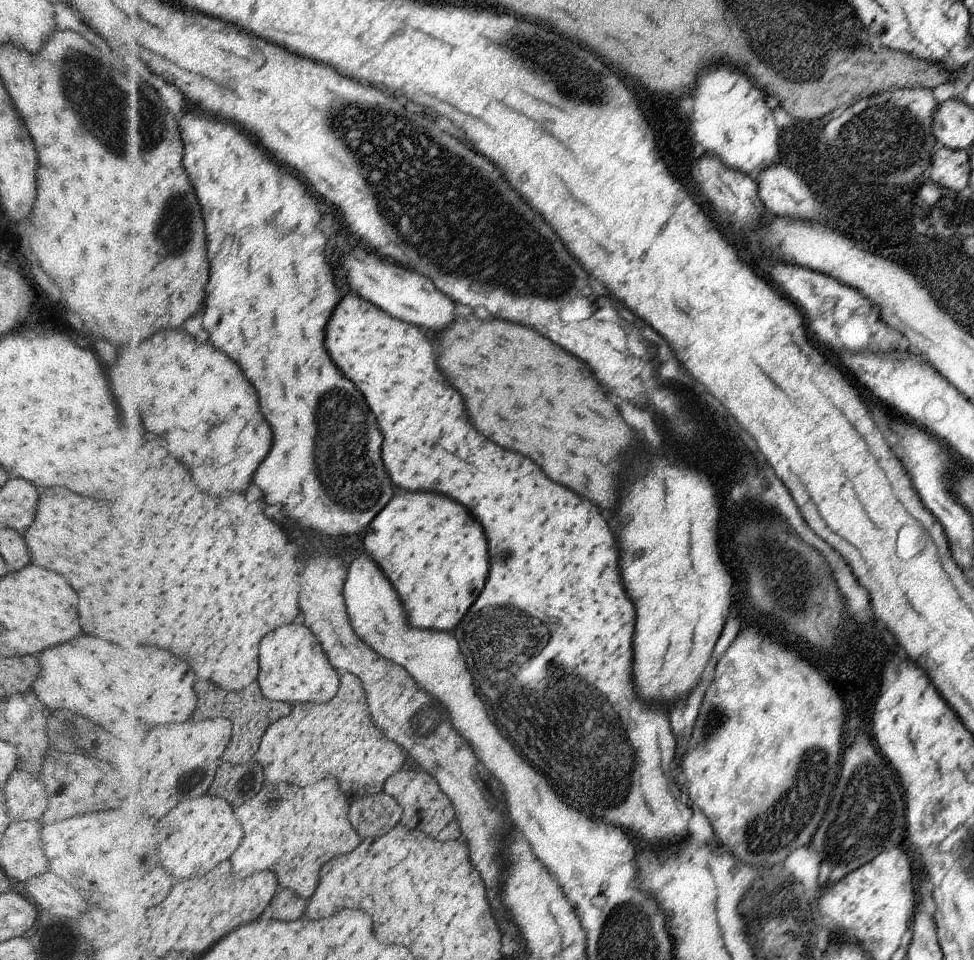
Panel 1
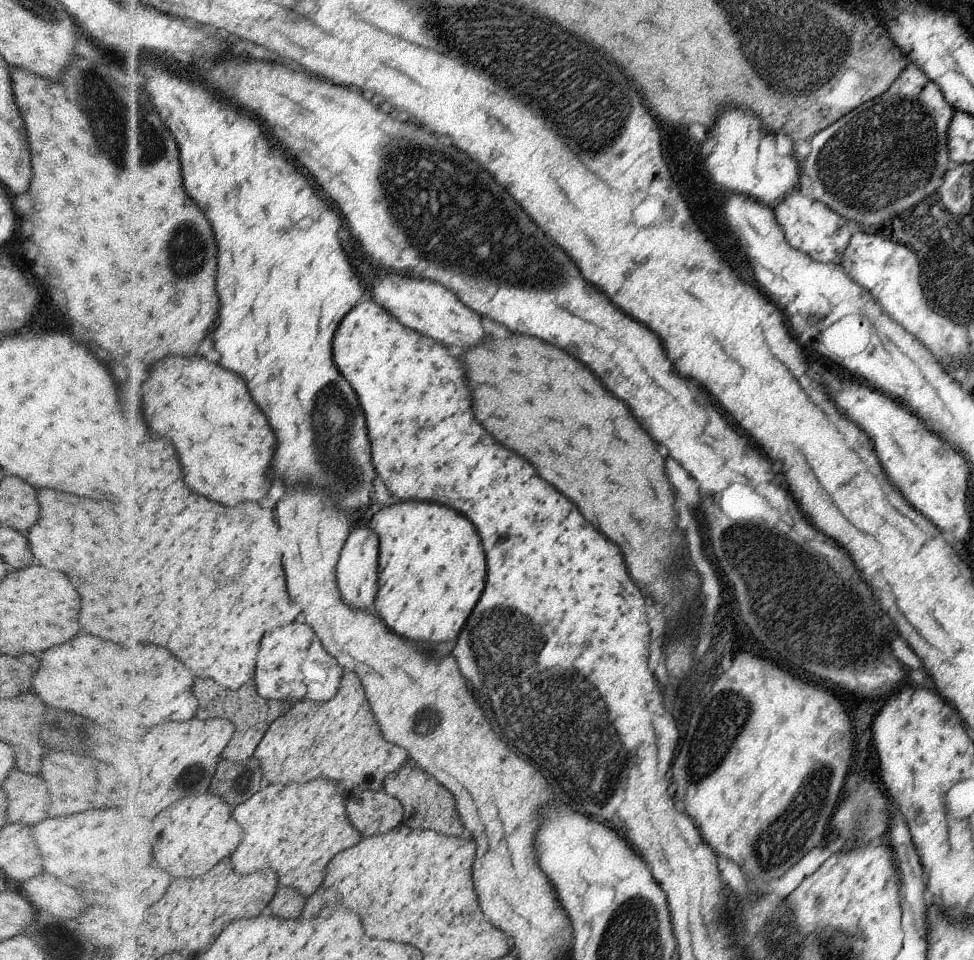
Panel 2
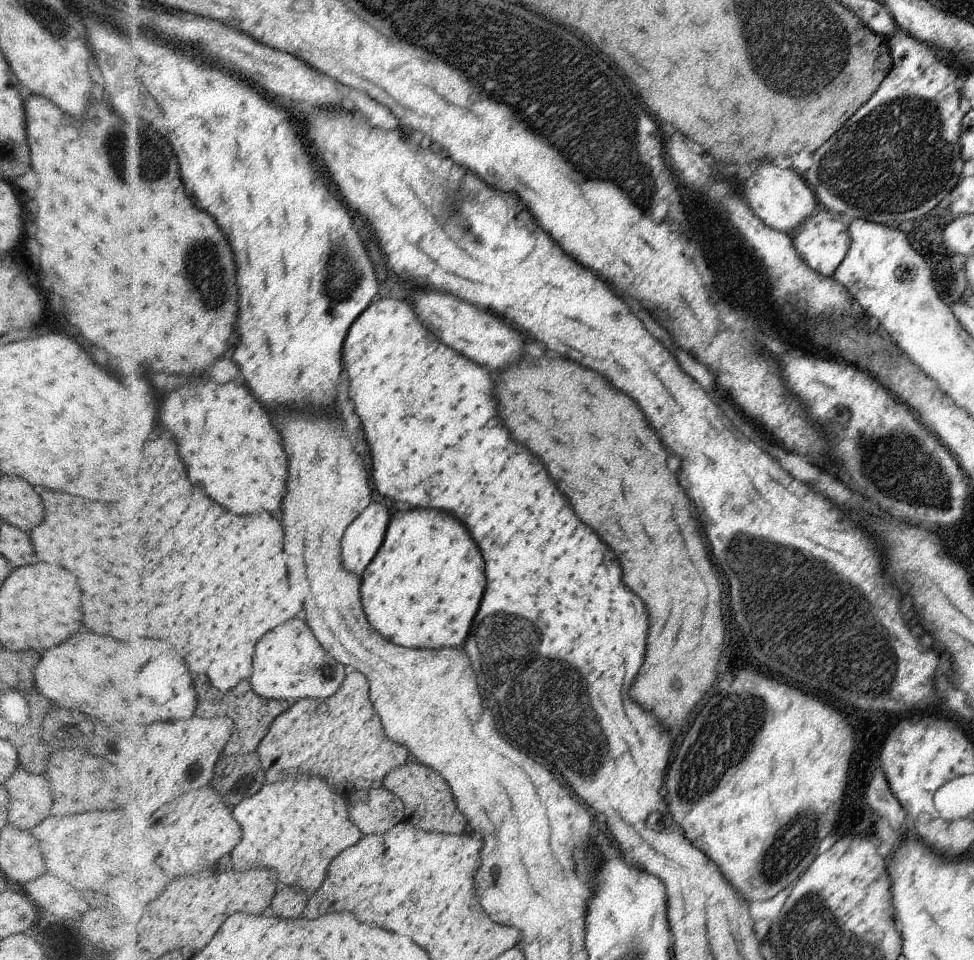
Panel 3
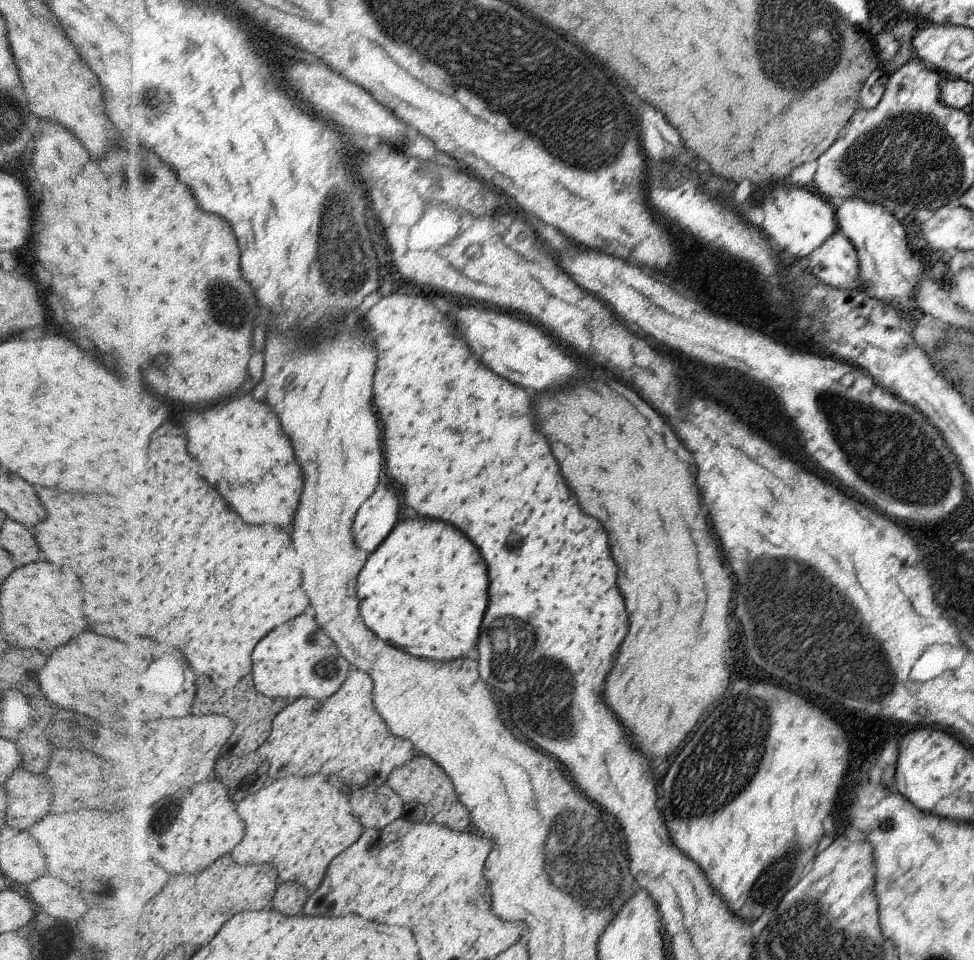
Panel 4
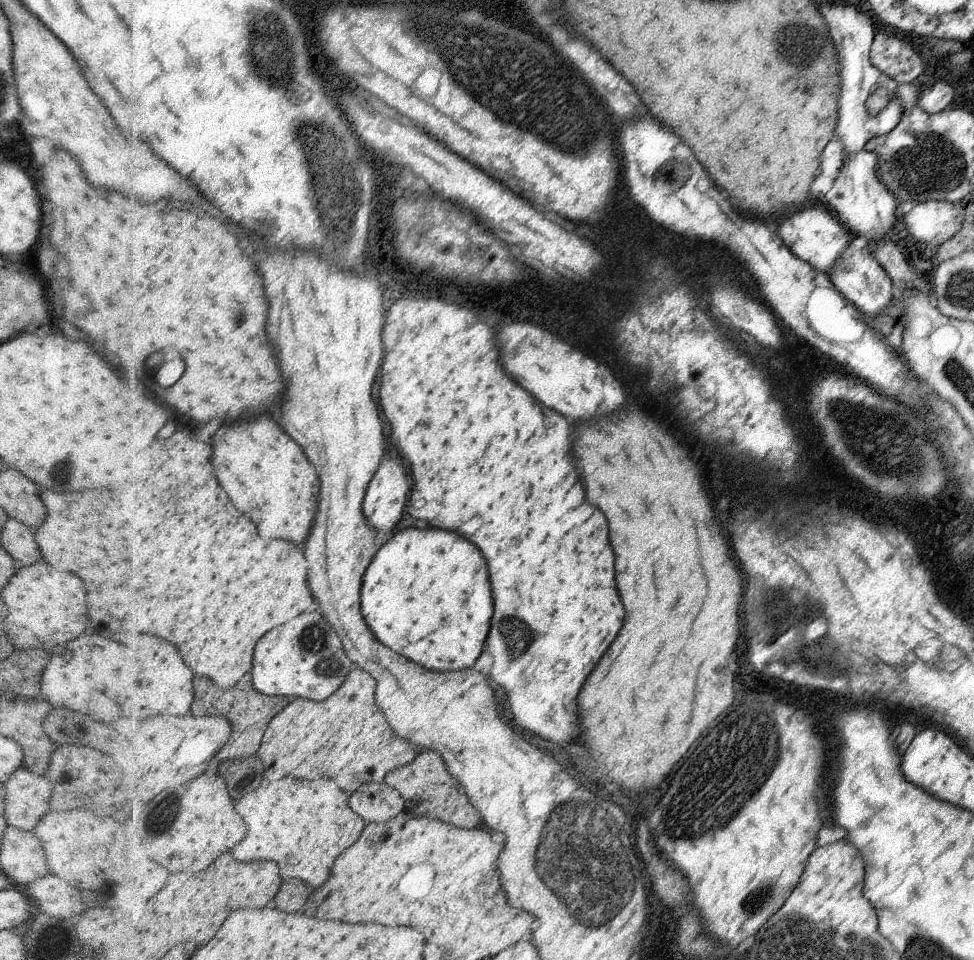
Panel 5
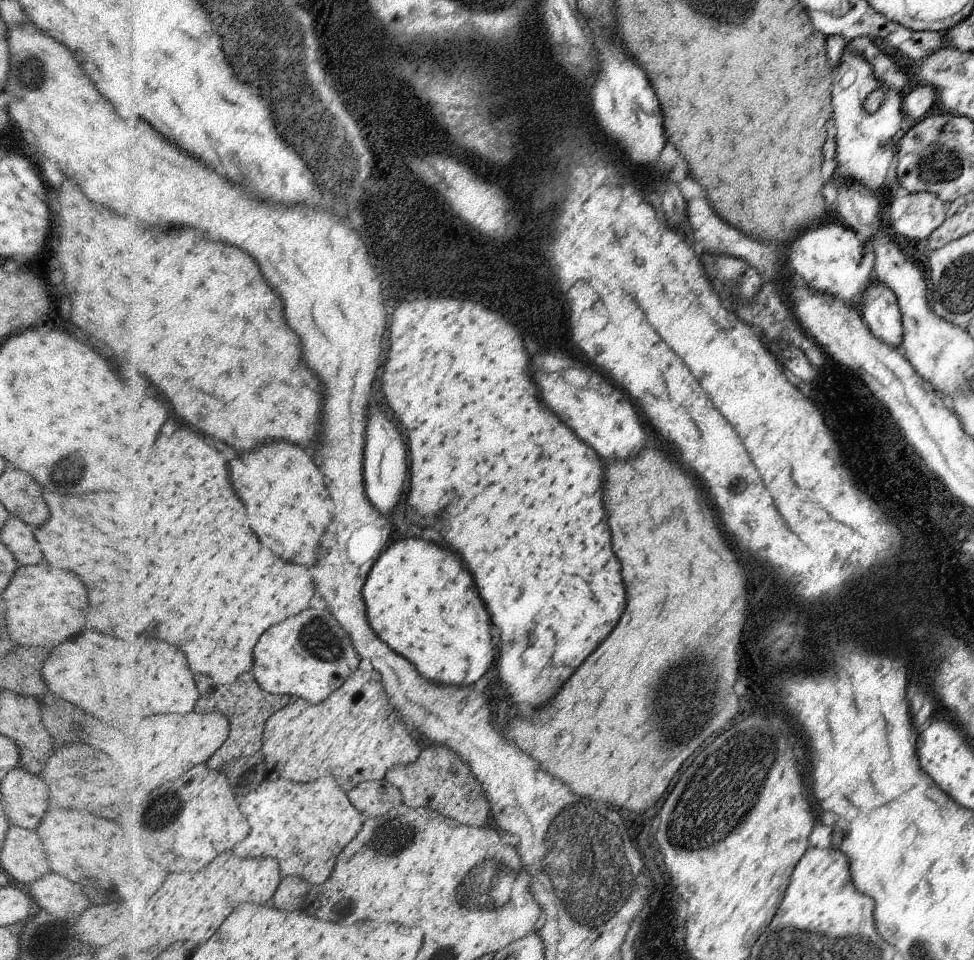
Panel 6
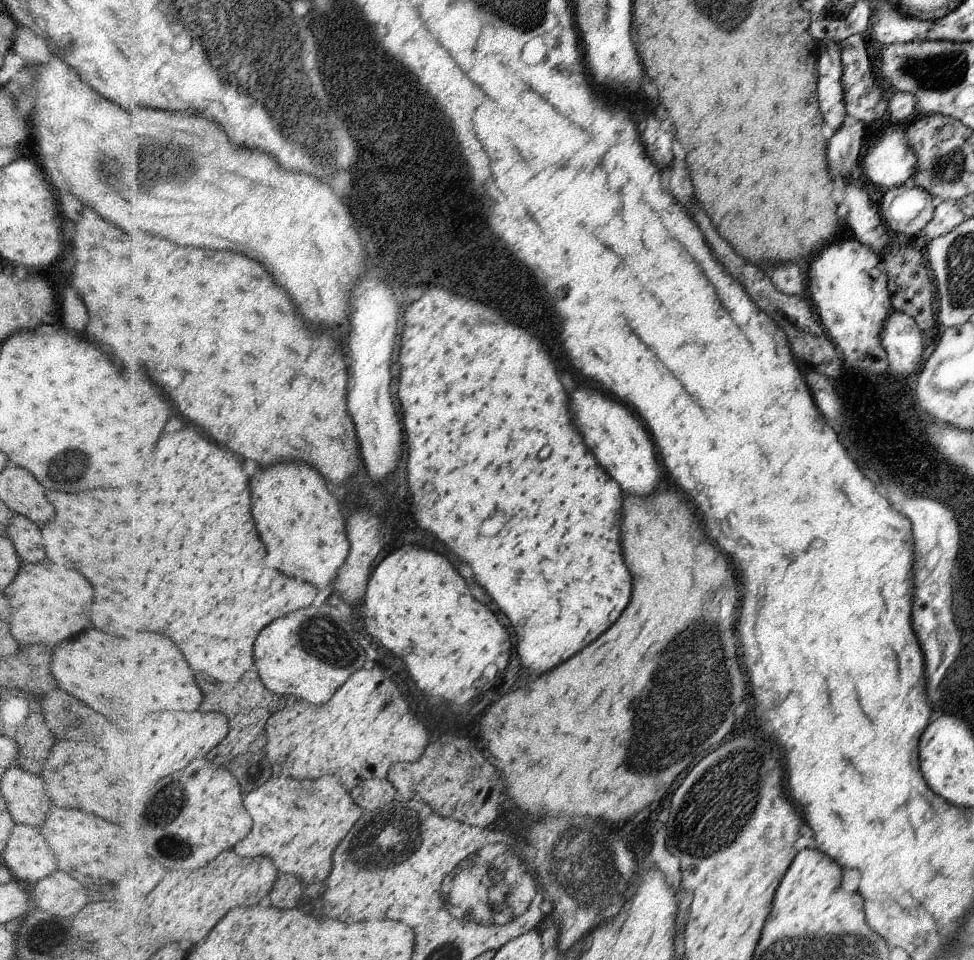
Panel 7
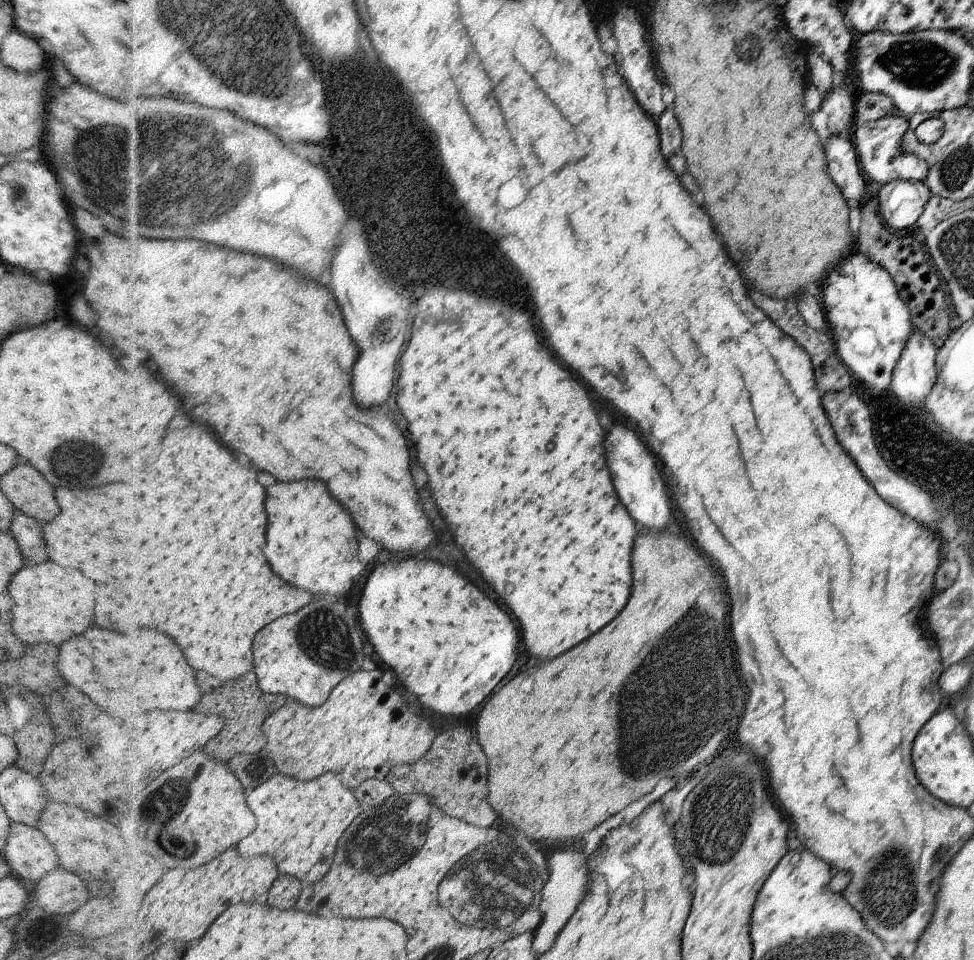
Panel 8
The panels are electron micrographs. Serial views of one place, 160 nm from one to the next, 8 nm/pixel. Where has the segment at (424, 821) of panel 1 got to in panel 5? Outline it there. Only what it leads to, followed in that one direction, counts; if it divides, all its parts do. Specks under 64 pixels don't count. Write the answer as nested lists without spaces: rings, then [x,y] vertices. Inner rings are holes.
[[[422,752],[416,755],[411,763],[387,773],[384,782],[398,790],[405,802],[404,812],[413,817],[440,819],[461,829],[472,829],[480,824],[478,810],[470,804],[460,782],[448,774],[442,756],[436,752]]]

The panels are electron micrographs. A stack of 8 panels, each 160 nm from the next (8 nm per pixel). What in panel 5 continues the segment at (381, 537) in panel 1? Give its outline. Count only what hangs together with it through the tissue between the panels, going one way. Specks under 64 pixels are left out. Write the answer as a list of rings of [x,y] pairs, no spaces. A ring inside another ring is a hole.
[[[436,528],[397,530],[394,536],[381,542],[375,559],[364,577],[363,613],[367,617],[368,624],[372,627],[372,630],[376,632],[376,636],[380,636],[380,640],[384,640],[384,644],[388,644],[390,648],[396,648],[396,652],[404,652],[404,656],[408,656],[410,660],[416,660],[418,664],[424,664],[424,668],[432,668],[432,670],[438,670],[438,672],[470,668],[474,664],[474,660],[482,654],[484,642],[486,642],[488,632],[490,632],[492,604],[494,602],[492,602],[492,590],[490,590],[490,578],[488,578],[486,560],[482,558],[480,550],[472,542],[468,542],[466,538],[462,538],[462,536],[454,534],[454,532],[448,532],[448,530],[436,530]]]

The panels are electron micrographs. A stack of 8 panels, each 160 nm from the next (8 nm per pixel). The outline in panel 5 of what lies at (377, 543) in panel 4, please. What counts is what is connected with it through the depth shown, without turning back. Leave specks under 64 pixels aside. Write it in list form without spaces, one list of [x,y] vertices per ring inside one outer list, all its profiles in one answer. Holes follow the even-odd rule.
[[[384,458],[384,468],[376,472],[376,480],[368,492],[364,512],[368,522],[376,528],[378,540],[386,540],[386,534],[400,522],[406,506],[406,494],[410,492],[404,466],[398,458]]]

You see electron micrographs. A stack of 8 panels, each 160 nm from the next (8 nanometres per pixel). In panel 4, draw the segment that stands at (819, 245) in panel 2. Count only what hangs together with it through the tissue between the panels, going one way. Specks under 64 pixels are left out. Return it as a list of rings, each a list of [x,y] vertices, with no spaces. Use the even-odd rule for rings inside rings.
[[[836,232],[820,244],[805,265],[810,274],[826,285],[863,292],[856,250],[842,232]]]

